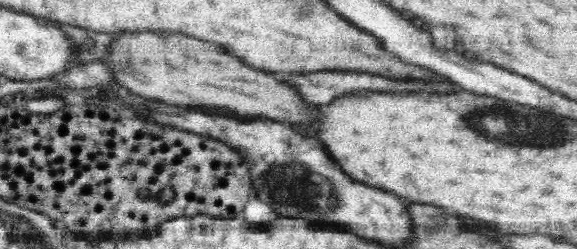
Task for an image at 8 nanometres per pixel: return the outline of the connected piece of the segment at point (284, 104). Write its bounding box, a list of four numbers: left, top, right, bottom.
[103,33,319,125]

